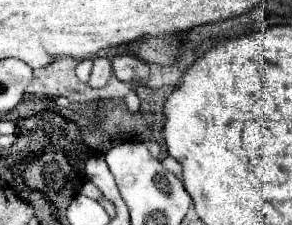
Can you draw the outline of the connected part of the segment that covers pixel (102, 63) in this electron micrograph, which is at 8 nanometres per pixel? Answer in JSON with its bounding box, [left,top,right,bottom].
[88,57,112,87]

